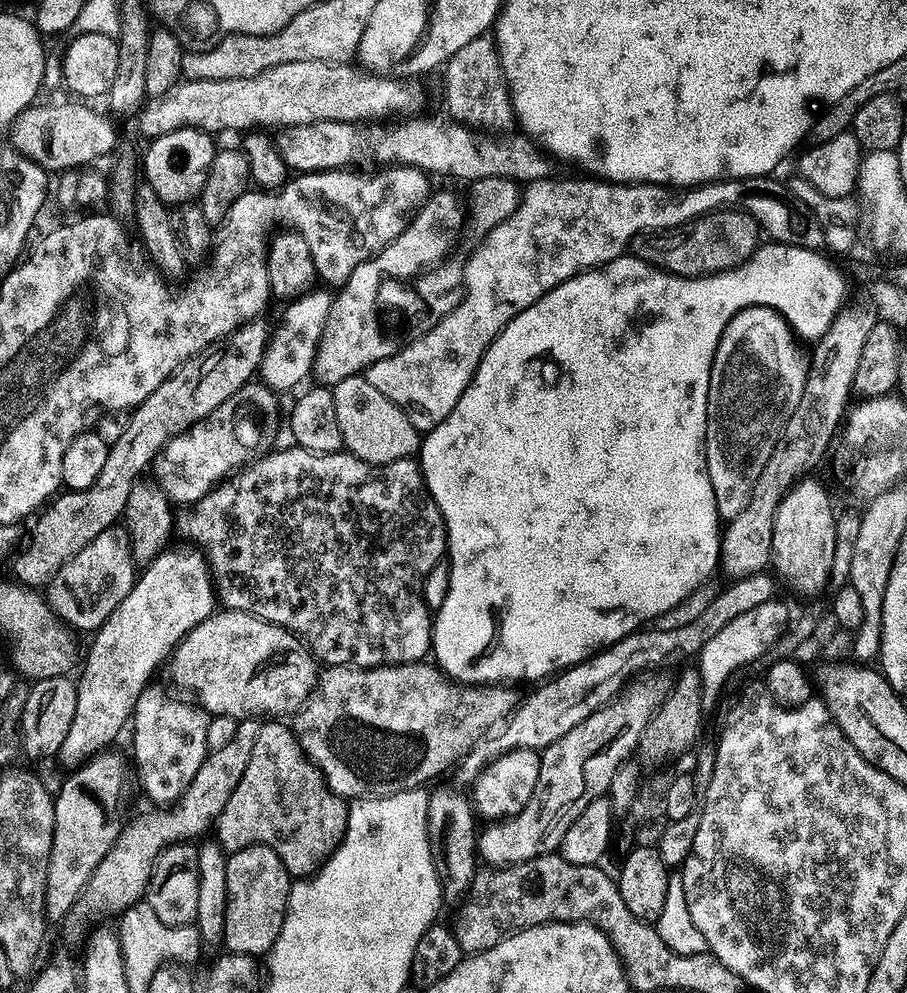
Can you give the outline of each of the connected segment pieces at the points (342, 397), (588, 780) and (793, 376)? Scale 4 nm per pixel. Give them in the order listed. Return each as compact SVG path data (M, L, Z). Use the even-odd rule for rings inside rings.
M363 375L351 376L342 382L338 382L332 388L332 397L334 398L334 410L338 413L338 430L342 430L344 439L344 448L351 452L353 456L364 460L368 464L389 464L395 460L406 460L415 457L420 451L422 443L422 433L412 425L410 418L386 394L379 390L374 390L370 382Z
M656 670L651 673L649 680L644 680L640 684L640 692L635 692L632 686L625 687L619 696L599 708L590 718L586 718L570 734L566 734L557 744L549 744L543 749L540 758L540 773L538 782L534 786L534 794L530 802L516 816L509 816L499 822L492 822L487 825L488 829L481 831L478 836L478 856L485 865L488 866L507 866L509 864L521 864L527 860L533 860L539 856L546 856L555 853L560 847L562 838L566 830L594 802L599 796L607 793L610 786L610 778L622 766L625 760L629 759L637 751L642 734L650 722L652 715L660 709L660 704L668 694L670 687L670 676L664 670Z
M754 306L734 314L716 347L714 362L710 370L708 391L708 425L706 426L706 466L710 474L710 486L714 486L714 498L721 521L738 518L750 502L754 482L762 474L762 466L780 441L790 414L802 398L802 390L808 377L808 360L800 353L797 337L791 324L774 308Z

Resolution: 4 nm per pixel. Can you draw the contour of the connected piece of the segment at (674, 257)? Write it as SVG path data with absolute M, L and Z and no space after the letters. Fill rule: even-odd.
M735 207L708 212L676 228L659 228L657 232L640 232L630 243L631 255L675 276L702 276L736 268L753 255L762 240L762 228L751 211L736 212Z

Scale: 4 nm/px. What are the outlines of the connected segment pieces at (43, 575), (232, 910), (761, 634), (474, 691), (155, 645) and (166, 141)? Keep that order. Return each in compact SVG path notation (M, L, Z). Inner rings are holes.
M257 318L242 325L219 346L181 364L164 379L158 390L131 409L129 416L132 417L124 433L116 441L111 441L106 466L102 466L102 474L98 474L96 481L88 488L61 491L35 517L37 520L32 530L32 542L16 564L15 579L19 583L33 590L47 585L52 575L67 560L74 558L74 554L78 554L81 545L94 542L102 530L113 527L123 517L126 498L130 498L130 490L134 490L141 479L140 471L155 461L166 442L194 426L194 422L218 410L226 398L238 394L250 383L259 373L270 335L269 326L262 321ZM76 536L81 545L75 542Z
M248 844L242 850L228 856L226 866L226 930L224 931L223 947L229 953L248 955L255 958L263 957L271 952L278 934L282 930L284 915L288 909L288 891L293 881L288 875L286 866L270 846Z
M773 598L754 606L749 613L740 614L733 622L727 623L722 630L714 634L710 642L697 653L696 669L700 675L700 708L706 714L712 713L718 702L718 696L725 686L728 676L737 669L745 668L756 658L762 656L777 638L780 638L788 624L789 612L786 602L779 598Z
M417 662L415 664L386 664L378 668L354 668L351 666L328 666L319 673L316 687L309 697L307 704L295 713L294 731L302 750L308 759L320 769L328 789L334 794L345 798L363 798L366 796L388 796L391 792L405 792L411 788L427 785L427 780L440 776L448 767L459 765L460 761L468 755L469 750L478 741L489 735L501 722L516 710L518 695L512 686L498 684L461 684L459 680L451 679L440 671L432 662Z
M165 550L152 564L147 565L136 577L130 594L122 598L122 602L106 618L102 627L96 629L91 637L92 645L82 660L82 667L76 680L78 706L74 706L74 722L70 722L70 730L66 733L66 742L62 742L59 763L62 762L68 770L75 770L87 764L93 756L105 751L108 744L120 728L129 727L132 711L136 709L142 690L153 683L152 675L160 663L171 657L177 644L183 640L187 632L192 632L194 626L201 624L214 611L214 582L210 577L210 569L204 558L194 550L192 552L172 552Z
M179 128L170 134L157 136L149 143L152 145L145 150L144 160L142 156L142 176L161 202L169 206L184 206L199 197L218 151L212 140L209 133L199 132L197 128Z

